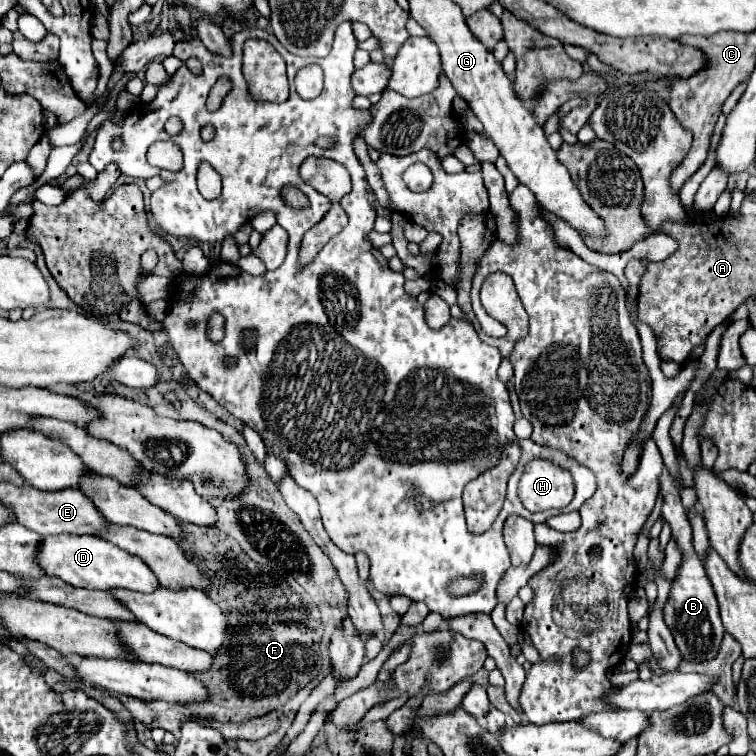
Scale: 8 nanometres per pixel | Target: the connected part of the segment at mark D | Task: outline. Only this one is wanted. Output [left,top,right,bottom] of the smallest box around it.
[38,535,160,593]

